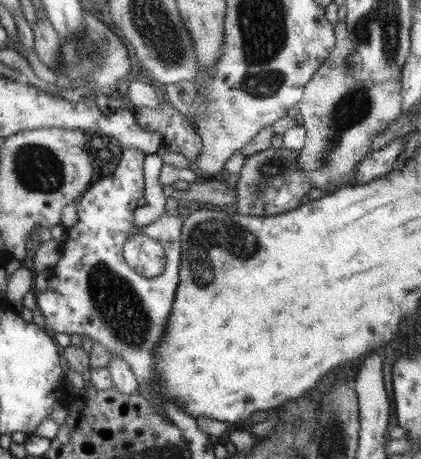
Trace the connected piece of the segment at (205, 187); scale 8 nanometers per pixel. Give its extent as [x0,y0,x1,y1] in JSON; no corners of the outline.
[163,180,237,206]

